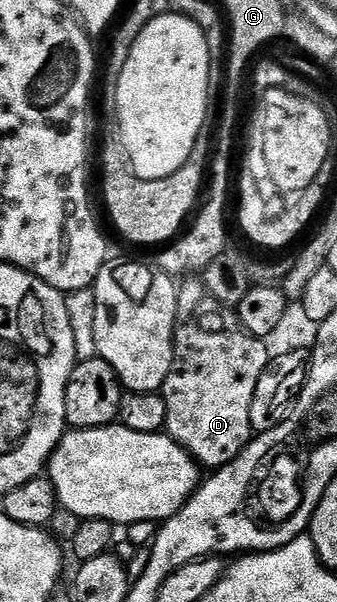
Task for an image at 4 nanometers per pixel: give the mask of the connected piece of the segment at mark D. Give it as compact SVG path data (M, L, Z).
M189 276L178 285L177 288L177 326L173 330L173 367L167 376L167 380L162 384L160 394L165 398L167 404L167 420L165 421L165 430L169 437L175 439L179 445L191 455L193 461L198 467L215 471L221 466L225 466L231 460L235 460L243 452L243 448L248 446L254 437L255 431L251 424L251 400L255 396L255 388L259 384L259 376L263 376L263 372L267 368L271 351L268 350L266 343L262 339L257 338L253 334L248 334L241 326L241 322L237 319L236 313L230 307L224 306L219 300L215 300L212 292L206 288L202 279L197 276Z

